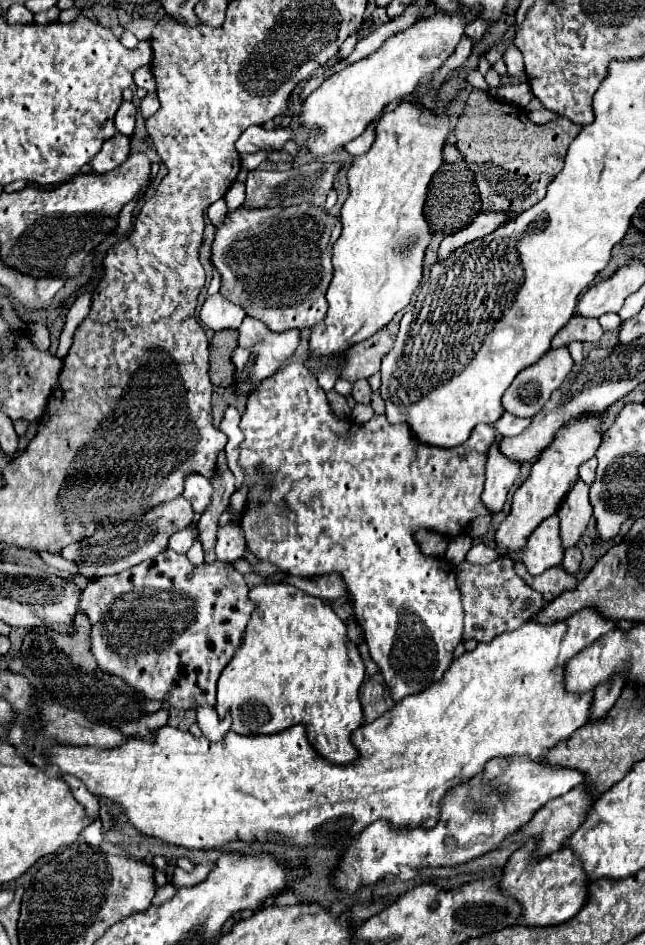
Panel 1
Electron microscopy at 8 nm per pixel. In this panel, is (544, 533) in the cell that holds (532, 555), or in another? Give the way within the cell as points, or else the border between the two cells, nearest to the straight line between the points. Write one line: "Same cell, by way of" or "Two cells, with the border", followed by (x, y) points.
Same cell, by way of (536, 559)

